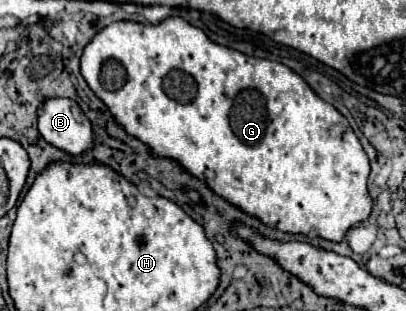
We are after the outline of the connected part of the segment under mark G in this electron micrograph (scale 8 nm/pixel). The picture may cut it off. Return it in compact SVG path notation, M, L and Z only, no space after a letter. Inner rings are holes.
M168 17L158 25L142 25L142 23L130 23L130 21L116 21L104 27L84 49L80 59L80 71L86 79L88 87L108 105L108 111L112 113L114 121L124 127L124 131L136 139L140 139L154 157L170 157L182 165L182 169L198 179L202 179L218 197L226 199L234 207L242 209L244 213L258 217L266 227L274 227L282 233L290 235L308 235L314 233L328 241L342 241L346 231L362 221L366 221L372 213L372 197L368 193L368 175L370 175L370 163L368 155L362 149L358 137L354 135L350 123L344 115L340 115L330 103L322 101L308 85L306 81L296 75L292 69L288 69L282 63L248 57L240 51L222 47L218 43L212 43L206 33L198 27L192 27L182 17Z

